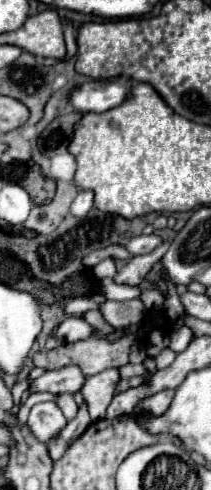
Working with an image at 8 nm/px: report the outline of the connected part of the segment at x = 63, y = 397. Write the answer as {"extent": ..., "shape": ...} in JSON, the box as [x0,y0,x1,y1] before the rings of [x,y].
{"extent":[57,394,77,420],"shape":[[[59,394],[57,396],[57,406],[61,408],[61,412],[65,414],[65,418],[67,420],[73,420],[75,418],[75,414],[77,414],[77,404],[75,404],[75,400],[73,400],[73,394]]]}

